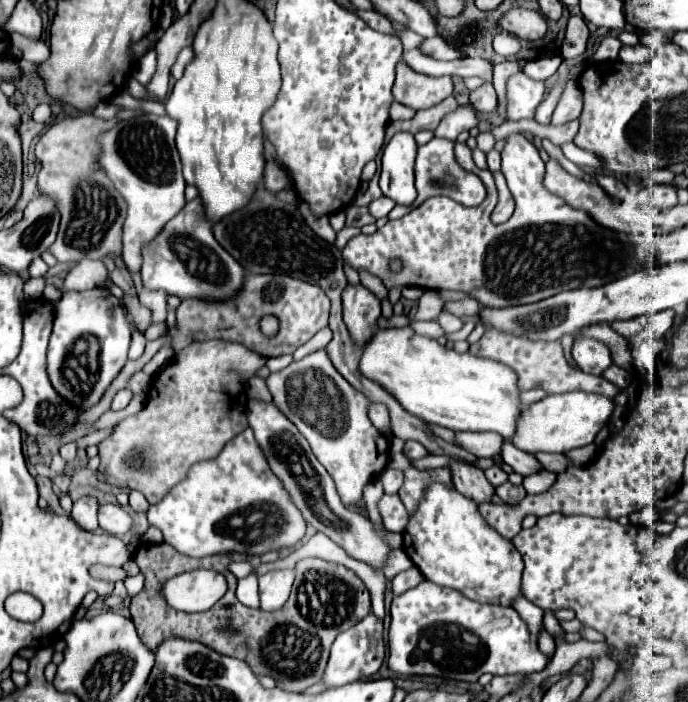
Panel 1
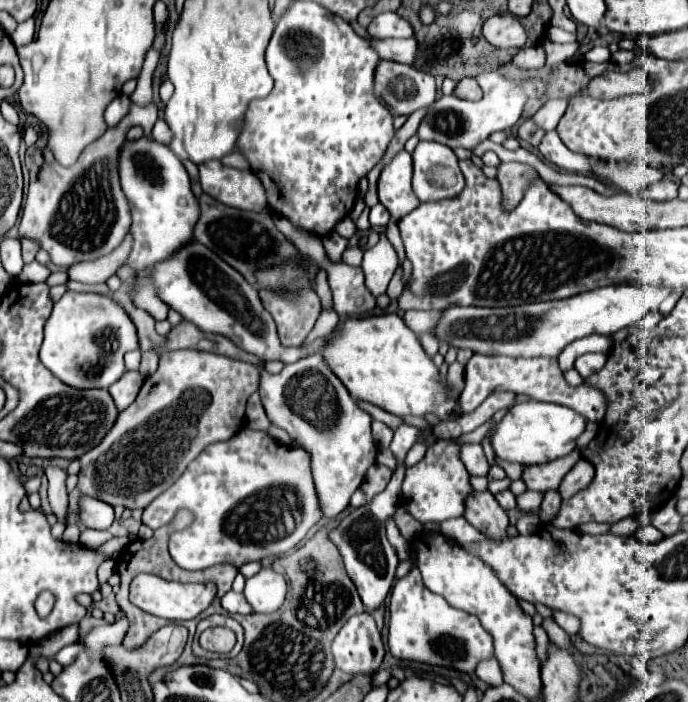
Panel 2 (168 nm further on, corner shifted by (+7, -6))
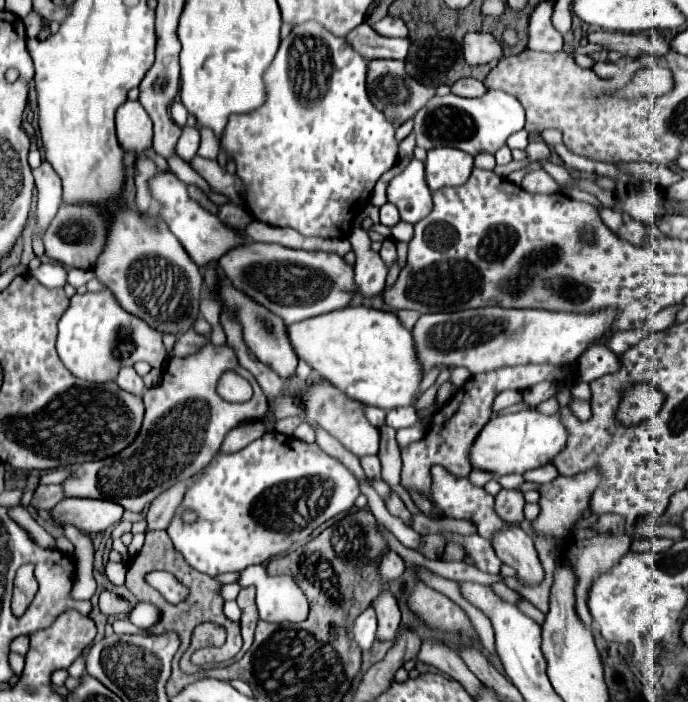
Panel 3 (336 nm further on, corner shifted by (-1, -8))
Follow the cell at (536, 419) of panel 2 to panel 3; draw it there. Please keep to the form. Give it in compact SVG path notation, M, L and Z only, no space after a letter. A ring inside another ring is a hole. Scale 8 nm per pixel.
M521 410L515 414L493 416L487 426L477 436L477 442L471 448L471 464L473 468L489 470L495 476L503 476L509 472L523 474L531 468L545 466L553 462L553 458L563 452L567 444L569 430L561 420L561 412L543 414L539 410Z

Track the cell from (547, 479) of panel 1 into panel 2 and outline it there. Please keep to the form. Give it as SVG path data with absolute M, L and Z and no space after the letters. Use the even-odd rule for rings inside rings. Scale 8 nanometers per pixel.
M527 490L525 494L517 496L517 508L525 514L537 514L537 510L541 506L541 500L543 500L543 494Z

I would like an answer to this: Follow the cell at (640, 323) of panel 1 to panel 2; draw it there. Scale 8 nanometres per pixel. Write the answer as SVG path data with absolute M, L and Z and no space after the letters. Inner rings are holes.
M651 310L649 314L643 316L643 320L641 320L637 326L639 326L641 330L649 330L649 328L653 328L661 318L665 318L665 316L663 316L659 310Z

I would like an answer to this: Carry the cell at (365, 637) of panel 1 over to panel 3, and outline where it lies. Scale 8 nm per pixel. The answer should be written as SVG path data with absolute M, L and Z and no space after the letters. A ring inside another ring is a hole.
M369 606L351 626L351 638L357 644L357 648L361 650L361 654L369 652L375 644L375 630L377 630L377 618L373 608Z

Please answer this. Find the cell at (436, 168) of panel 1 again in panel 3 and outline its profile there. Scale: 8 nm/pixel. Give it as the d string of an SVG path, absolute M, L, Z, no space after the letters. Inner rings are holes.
M433 148L427 152L425 160L425 180L435 192L441 188L463 186L473 170L473 156L457 148Z

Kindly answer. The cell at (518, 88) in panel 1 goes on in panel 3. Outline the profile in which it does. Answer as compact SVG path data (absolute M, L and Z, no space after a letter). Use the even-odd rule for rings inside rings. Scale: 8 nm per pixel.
M487 90L483 98L461 98L455 94L433 96L415 114L413 122L415 122L413 132L417 136L417 146L425 150L451 146L475 156L481 152L495 154L513 132L523 128L525 112L515 96L501 90Z

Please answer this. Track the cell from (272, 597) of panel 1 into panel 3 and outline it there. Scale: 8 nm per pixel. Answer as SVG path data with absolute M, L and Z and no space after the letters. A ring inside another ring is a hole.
M249 566L241 572L241 586L257 588L259 618L265 622L301 622L309 606L305 594L291 576L271 576L265 566Z

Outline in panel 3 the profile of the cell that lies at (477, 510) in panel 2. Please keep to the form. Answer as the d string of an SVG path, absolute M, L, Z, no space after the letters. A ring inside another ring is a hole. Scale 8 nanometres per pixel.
M505 524L501 530L497 530L491 538L493 550L497 556L513 566L521 578L527 580L529 586L543 580L543 568L539 564L537 550L533 546L533 538L525 534L519 526Z

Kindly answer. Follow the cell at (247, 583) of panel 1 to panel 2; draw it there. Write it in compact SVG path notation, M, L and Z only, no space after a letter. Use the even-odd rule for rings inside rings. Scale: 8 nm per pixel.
M233 590L231 592L227 592L223 598L221 598L221 606L229 612L229 614L249 614L249 612L253 612L251 610L251 606L243 600L245 596L243 594L235 594Z

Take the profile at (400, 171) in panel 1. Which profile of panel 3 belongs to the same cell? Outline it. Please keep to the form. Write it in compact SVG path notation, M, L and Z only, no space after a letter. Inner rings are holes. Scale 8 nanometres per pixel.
M413 158L409 166L389 182L387 200L397 206L401 220L409 224L419 222L431 212L431 190L425 182L425 168L421 160Z

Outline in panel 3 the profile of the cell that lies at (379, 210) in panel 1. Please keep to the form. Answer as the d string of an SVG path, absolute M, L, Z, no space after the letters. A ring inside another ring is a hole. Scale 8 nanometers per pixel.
M391 202L383 204L383 206L381 206L381 224L385 224L385 226L395 226L397 222L399 222L399 212L397 212L397 208L395 208Z

